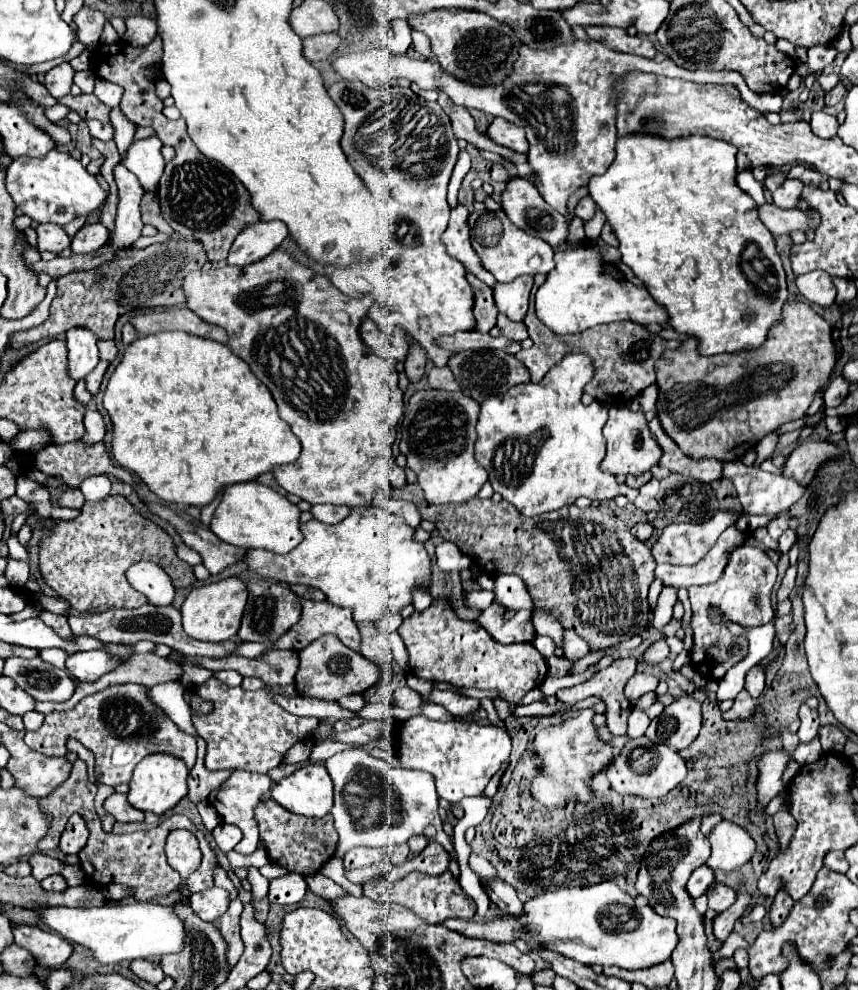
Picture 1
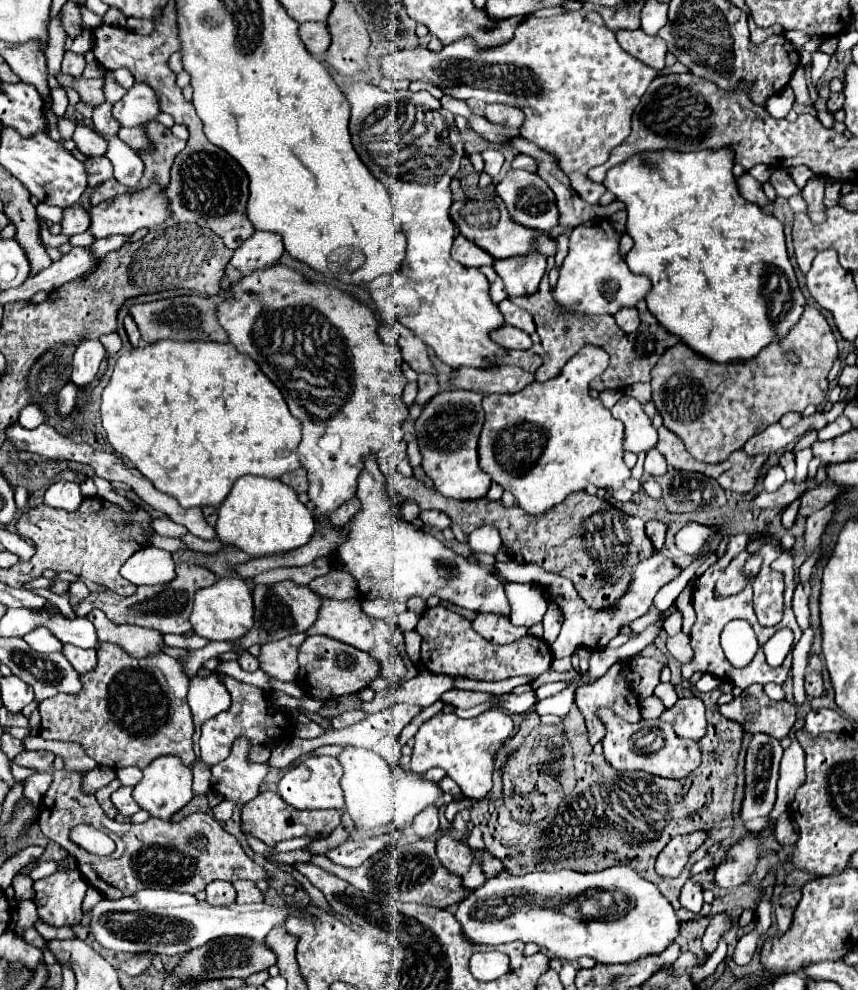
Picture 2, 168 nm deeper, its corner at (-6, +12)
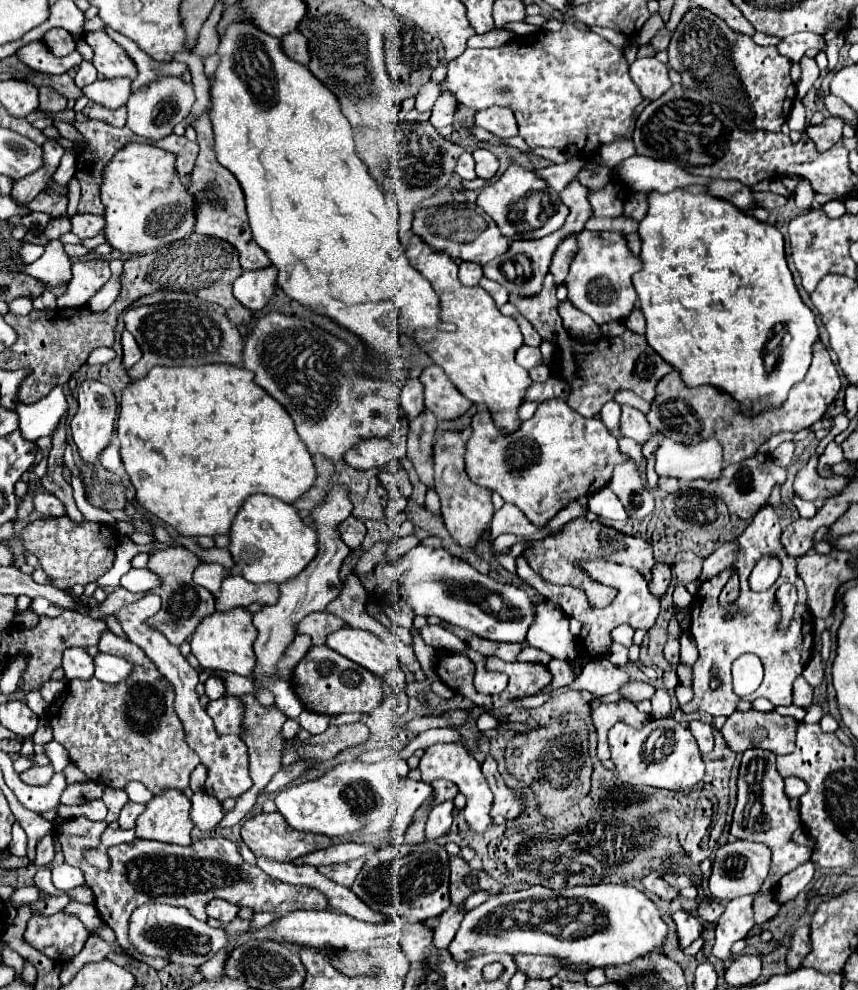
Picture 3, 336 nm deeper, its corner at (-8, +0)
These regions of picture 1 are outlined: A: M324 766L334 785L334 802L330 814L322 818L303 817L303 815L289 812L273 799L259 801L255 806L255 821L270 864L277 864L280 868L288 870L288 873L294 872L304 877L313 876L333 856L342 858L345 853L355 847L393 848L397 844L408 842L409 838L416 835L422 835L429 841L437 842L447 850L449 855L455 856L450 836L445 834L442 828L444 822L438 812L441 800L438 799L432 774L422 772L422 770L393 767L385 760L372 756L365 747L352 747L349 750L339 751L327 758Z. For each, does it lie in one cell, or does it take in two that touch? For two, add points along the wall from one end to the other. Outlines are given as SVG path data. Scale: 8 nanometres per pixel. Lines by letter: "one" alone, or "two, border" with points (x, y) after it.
A: two, border (330, 813), (337, 834), (335, 855)

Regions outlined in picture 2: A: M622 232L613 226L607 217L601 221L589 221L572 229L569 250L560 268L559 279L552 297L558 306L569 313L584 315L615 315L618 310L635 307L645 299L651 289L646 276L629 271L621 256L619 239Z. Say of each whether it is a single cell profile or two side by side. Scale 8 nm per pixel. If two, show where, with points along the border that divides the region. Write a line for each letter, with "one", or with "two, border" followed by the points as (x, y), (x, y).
A: one

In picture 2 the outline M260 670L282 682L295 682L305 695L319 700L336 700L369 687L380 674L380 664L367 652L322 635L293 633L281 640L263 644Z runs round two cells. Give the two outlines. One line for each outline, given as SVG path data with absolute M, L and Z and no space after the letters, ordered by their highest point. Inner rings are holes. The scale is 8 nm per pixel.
M293 633L281 640L263 644L260 649L260 670L282 682L293 682L299 671L298 650L307 633Z
M308 635L298 650L299 671L295 684L305 695L319 700L336 700L369 687L380 674L380 664L367 652L322 635Z

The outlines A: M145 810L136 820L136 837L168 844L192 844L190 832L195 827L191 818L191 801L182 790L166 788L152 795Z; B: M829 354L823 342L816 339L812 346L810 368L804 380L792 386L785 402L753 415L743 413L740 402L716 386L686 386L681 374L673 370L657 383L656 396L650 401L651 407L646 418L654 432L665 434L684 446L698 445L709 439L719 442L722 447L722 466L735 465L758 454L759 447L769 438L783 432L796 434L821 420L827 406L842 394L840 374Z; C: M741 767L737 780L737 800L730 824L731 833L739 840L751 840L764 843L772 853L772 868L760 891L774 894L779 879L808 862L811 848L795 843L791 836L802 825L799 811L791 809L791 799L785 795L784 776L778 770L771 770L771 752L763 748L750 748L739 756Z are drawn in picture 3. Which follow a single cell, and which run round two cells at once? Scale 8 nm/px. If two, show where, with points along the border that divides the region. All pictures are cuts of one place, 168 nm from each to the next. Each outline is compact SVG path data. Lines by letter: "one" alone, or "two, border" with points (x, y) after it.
A: one
B: one
C: one

